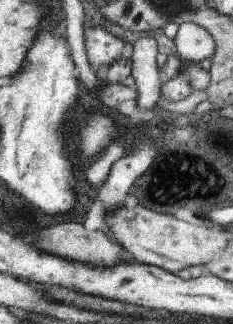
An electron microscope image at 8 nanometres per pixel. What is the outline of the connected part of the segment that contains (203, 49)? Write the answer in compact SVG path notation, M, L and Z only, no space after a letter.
M192 23L178 24L173 38L176 54L184 62L202 62L214 54L214 41L205 28Z

